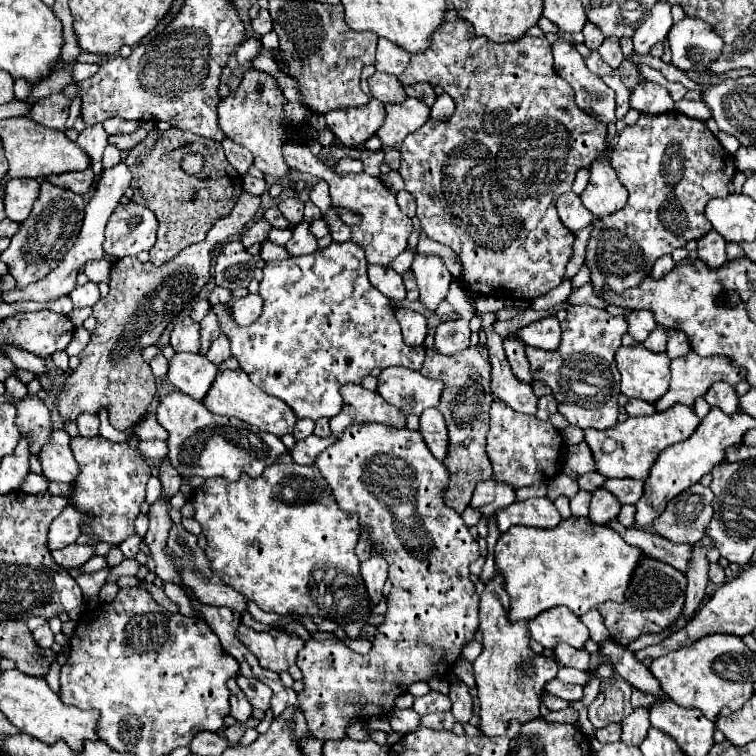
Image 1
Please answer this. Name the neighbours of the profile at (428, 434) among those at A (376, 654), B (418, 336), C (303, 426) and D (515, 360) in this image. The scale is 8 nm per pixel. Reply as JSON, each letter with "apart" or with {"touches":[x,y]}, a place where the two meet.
{"A":{"touches":[428,447]},"B":"apart","C":"apart","D":"apart"}

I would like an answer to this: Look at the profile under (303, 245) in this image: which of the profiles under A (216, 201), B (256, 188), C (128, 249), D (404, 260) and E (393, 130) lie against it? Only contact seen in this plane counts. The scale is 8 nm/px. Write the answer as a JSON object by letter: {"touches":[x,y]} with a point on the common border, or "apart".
{"A":"apart","B":"apart","C":"apart","D":"apart","E":"apart"}

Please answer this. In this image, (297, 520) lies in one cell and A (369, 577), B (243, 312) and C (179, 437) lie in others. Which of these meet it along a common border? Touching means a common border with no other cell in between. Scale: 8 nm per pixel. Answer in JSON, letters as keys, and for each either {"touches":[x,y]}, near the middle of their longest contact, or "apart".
{"A":{"touches":[365,585]},"B":"apart","C":{"touches":[247,474]}}

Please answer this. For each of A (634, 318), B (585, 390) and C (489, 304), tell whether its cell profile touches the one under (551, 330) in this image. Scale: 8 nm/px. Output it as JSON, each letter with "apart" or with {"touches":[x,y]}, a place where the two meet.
{"A":"apart","B":{"touches":[552,349]},"C":"apart"}

